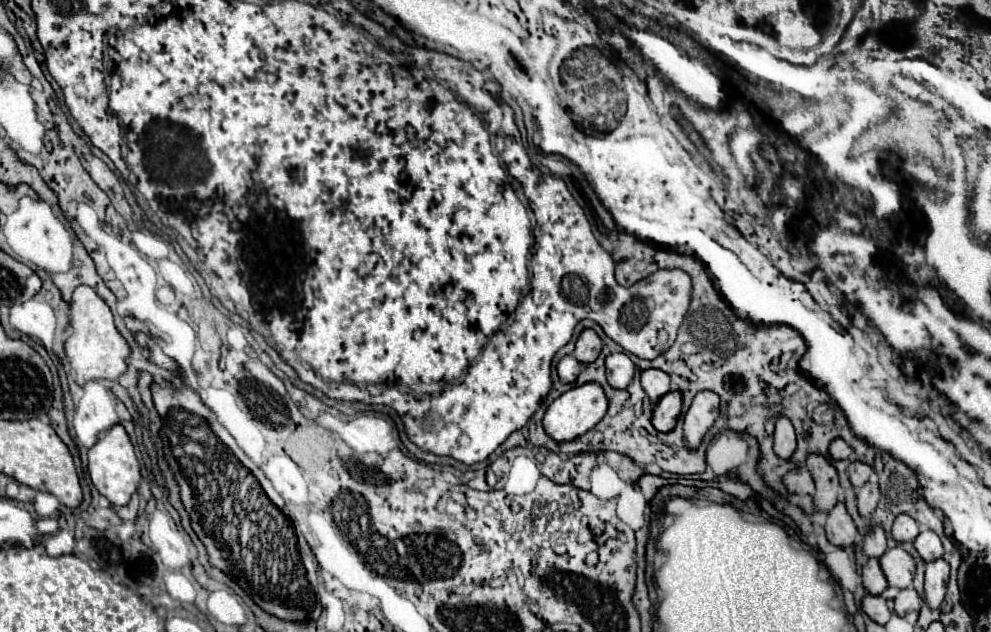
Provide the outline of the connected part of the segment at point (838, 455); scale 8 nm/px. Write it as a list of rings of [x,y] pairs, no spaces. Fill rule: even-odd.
[[[838,438],[838,440],[834,440],[834,442],[830,444],[830,454],[832,454],[834,460],[844,460],[844,458],[848,458],[852,452],[854,452],[854,450],[852,450],[842,438]]]

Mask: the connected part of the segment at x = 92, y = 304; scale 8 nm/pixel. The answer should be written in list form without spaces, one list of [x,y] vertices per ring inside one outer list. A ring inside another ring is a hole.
[[[78,286],[70,300],[70,314],[72,314],[70,318],[72,334],[64,342],[64,350],[76,376],[76,384],[84,386],[88,380],[96,378],[118,380],[128,368],[126,360],[132,350],[126,338],[118,332],[108,304],[90,286]]]

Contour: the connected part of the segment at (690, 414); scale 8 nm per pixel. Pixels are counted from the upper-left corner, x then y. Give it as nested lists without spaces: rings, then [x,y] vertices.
[[[702,390],[694,396],[692,406],[684,416],[684,438],[688,448],[696,448],[700,444],[702,436],[718,418],[718,410],[720,410],[720,396],[716,392]]]

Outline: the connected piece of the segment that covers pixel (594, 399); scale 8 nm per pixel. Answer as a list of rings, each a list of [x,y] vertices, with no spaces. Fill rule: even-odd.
[[[586,382],[558,396],[546,410],[544,430],[558,442],[572,440],[594,428],[606,414],[608,398],[600,384]]]

